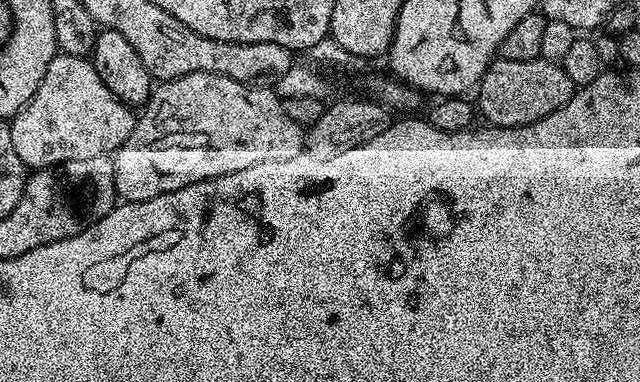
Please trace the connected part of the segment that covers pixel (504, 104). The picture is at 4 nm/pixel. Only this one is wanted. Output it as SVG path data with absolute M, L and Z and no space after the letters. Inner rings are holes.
M542 57L525 59L496 59L479 80L477 94L477 113L483 117L488 126L496 129L516 129L529 123L537 123L545 119L545 115L553 115L575 94L576 85L565 75L562 64L557 61L544 61Z

